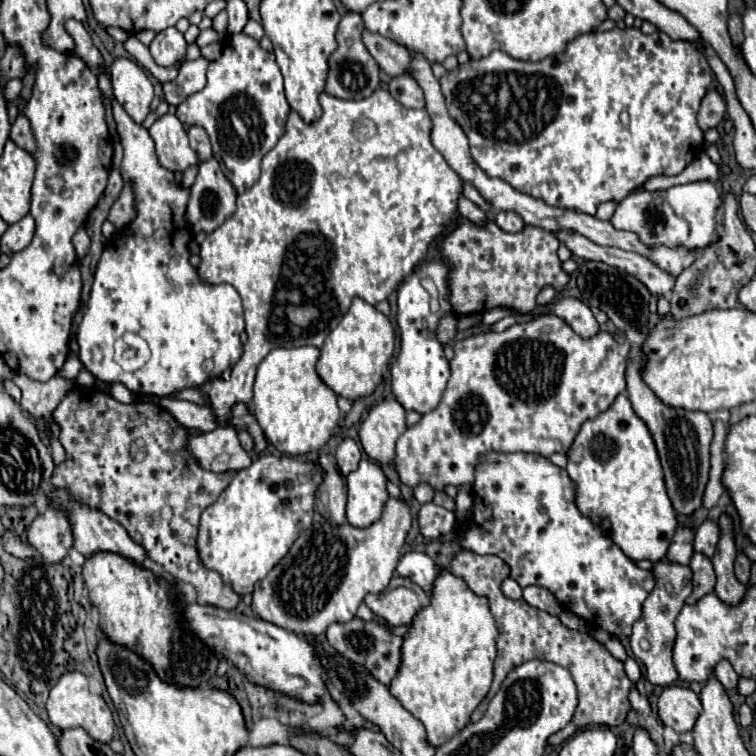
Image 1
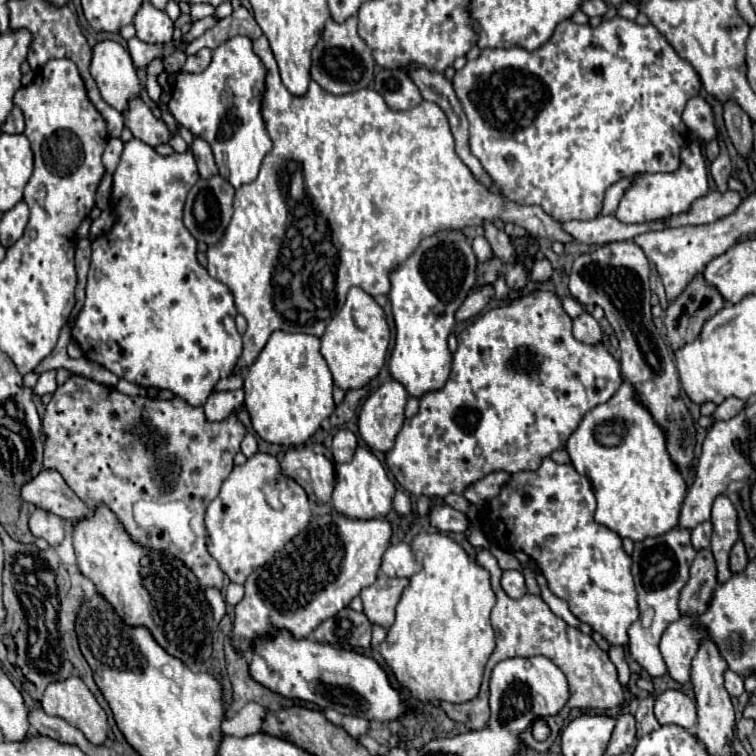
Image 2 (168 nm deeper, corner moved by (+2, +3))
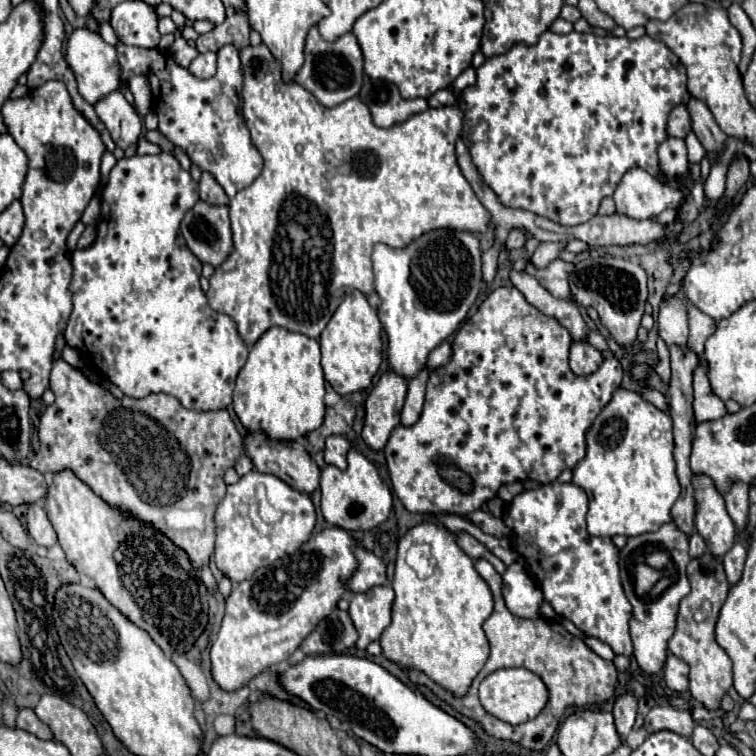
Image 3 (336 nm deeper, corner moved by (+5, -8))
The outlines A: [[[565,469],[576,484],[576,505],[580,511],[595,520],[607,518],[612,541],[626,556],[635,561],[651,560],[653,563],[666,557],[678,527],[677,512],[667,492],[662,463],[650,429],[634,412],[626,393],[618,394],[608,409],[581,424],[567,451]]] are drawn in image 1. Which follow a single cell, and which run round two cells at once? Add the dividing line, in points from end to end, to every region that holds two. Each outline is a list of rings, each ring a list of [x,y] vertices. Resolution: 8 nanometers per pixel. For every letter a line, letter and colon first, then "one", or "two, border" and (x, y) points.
A: one

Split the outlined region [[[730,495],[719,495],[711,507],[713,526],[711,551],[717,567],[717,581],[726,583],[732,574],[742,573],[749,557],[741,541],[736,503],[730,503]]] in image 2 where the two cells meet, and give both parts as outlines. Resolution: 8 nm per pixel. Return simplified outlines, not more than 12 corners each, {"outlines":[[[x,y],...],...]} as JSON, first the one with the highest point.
{"outlines":[[[736,503],[711,507],[711,551],[719,584],[732,577],[729,555],[741,540]],[[738,540],[730,551],[732,574],[742,573],[749,557],[744,542]]]}

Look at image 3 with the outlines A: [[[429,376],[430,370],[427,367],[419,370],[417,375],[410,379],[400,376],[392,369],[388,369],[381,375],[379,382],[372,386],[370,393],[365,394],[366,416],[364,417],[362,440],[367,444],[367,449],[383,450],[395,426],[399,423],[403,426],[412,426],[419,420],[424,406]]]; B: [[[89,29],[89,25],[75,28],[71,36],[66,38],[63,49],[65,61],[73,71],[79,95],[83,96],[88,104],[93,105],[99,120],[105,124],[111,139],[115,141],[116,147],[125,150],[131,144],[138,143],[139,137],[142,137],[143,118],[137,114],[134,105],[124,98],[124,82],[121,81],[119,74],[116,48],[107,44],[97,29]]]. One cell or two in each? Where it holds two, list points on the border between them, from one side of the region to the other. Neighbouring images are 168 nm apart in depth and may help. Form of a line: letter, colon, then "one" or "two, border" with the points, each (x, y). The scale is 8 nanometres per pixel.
A: two, border (408, 379), (404, 402), (400, 411), (400, 422)
B: two, border (122, 90), (115, 89), (110, 91), (92, 104)

